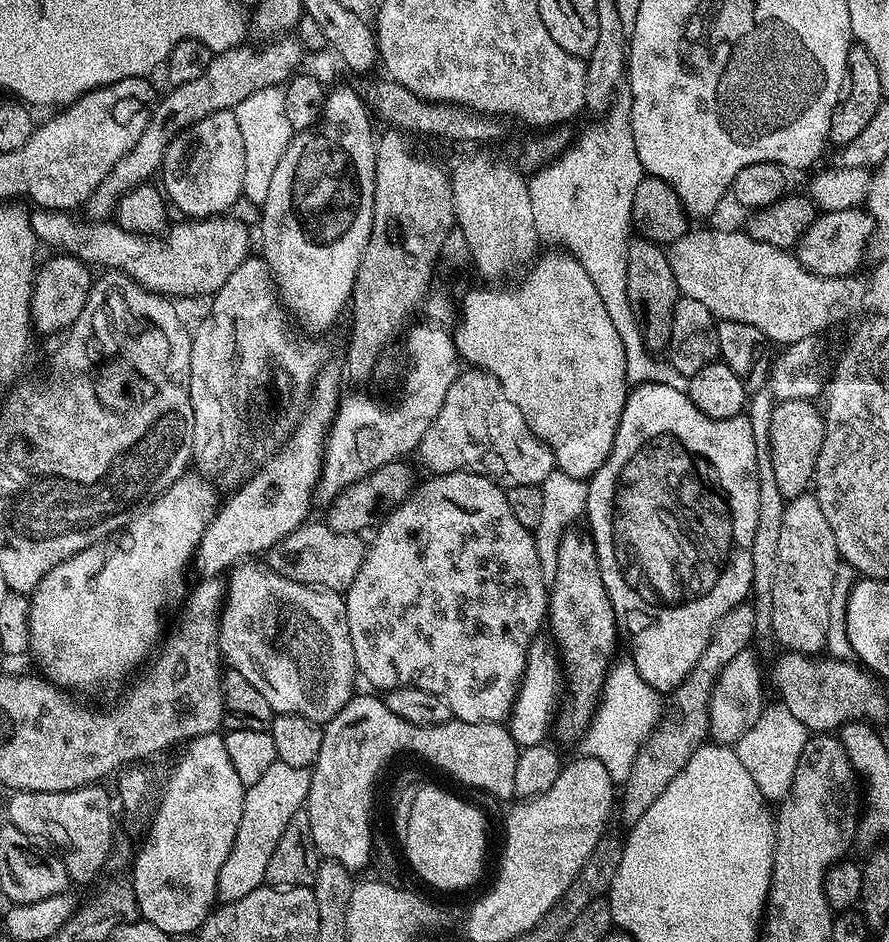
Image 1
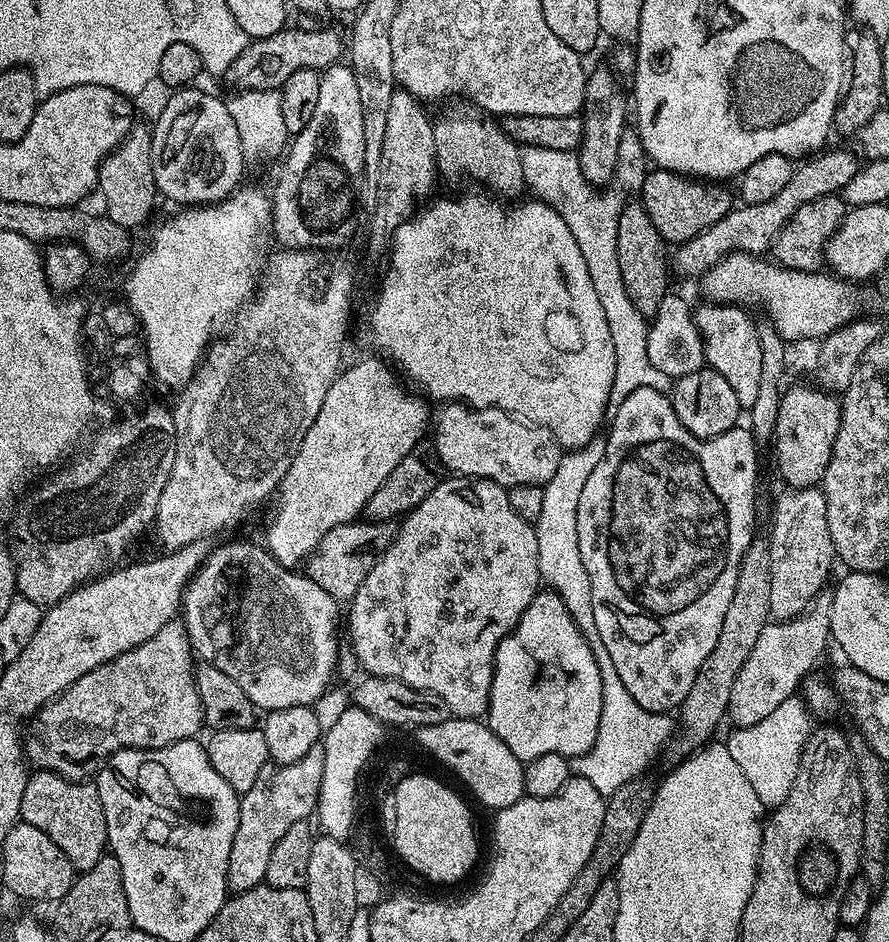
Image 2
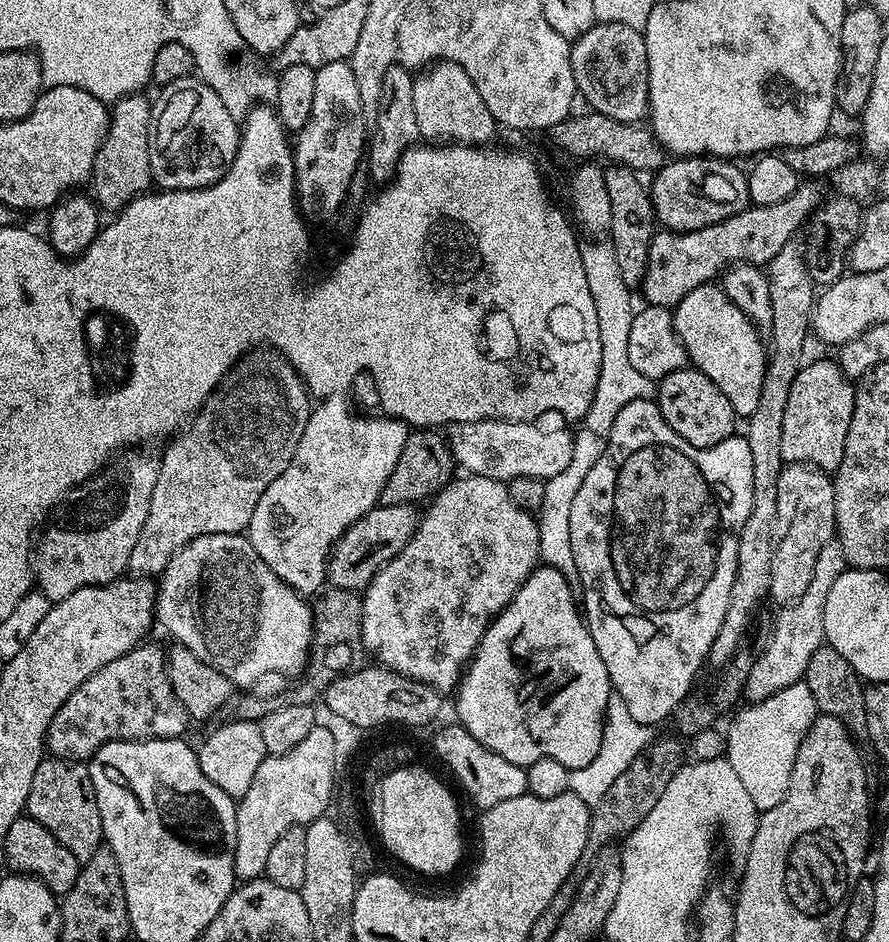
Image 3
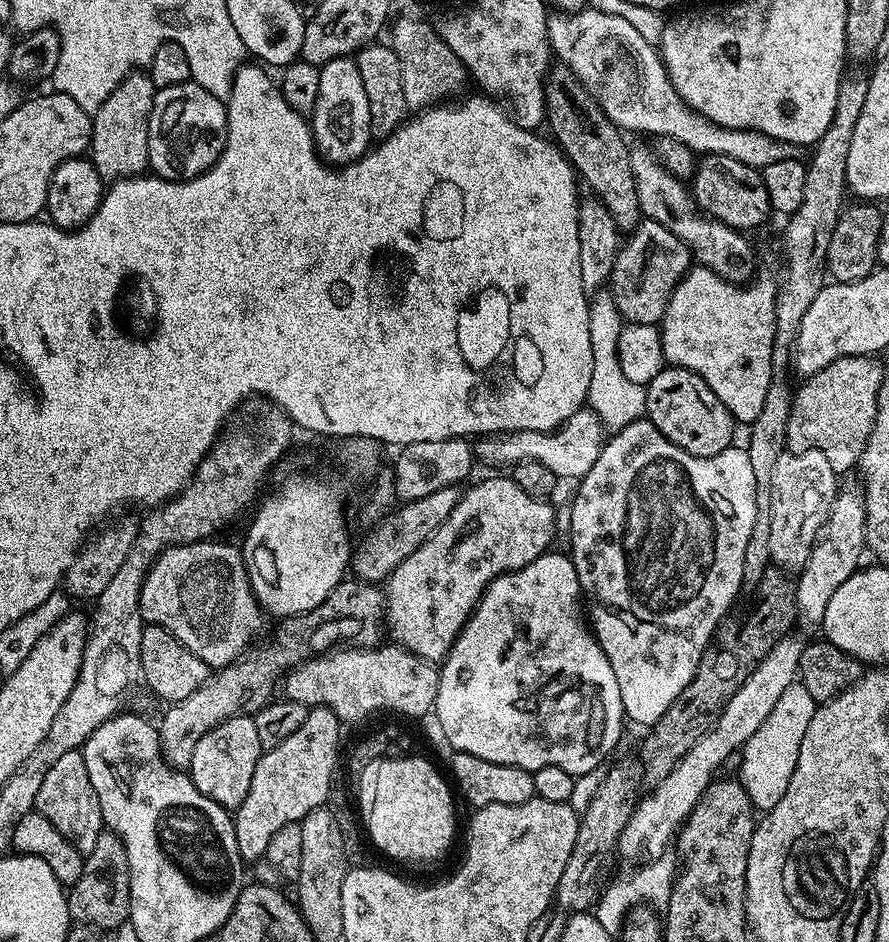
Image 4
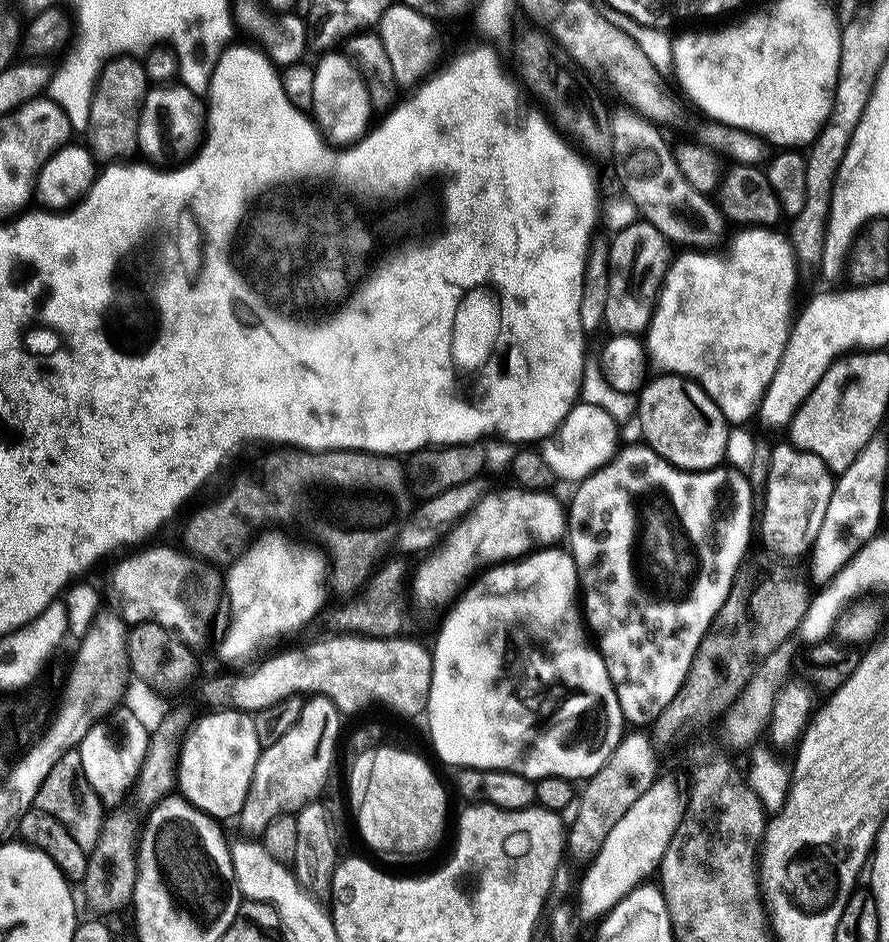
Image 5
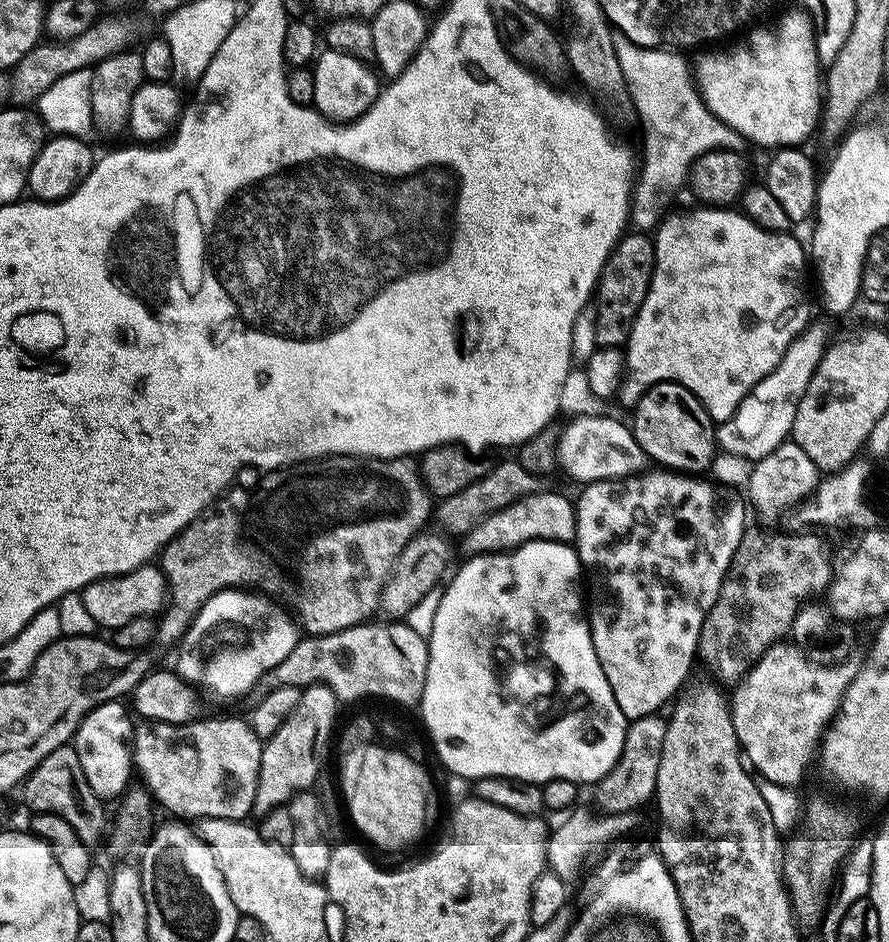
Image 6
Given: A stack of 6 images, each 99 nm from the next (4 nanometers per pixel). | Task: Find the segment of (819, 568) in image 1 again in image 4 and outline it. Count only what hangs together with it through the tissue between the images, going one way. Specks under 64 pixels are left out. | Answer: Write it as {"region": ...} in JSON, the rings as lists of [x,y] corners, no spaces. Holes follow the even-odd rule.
{"region":[[[785,450],[778,462],[774,462],[774,471],[770,473],[770,554],[771,563],[777,569],[796,574],[806,566],[806,558],[810,558],[810,550],[830,514],[830,506],[836,497],[836,480],[838,474],[830,466],[826,454],[822,454],[822,450]]]}

